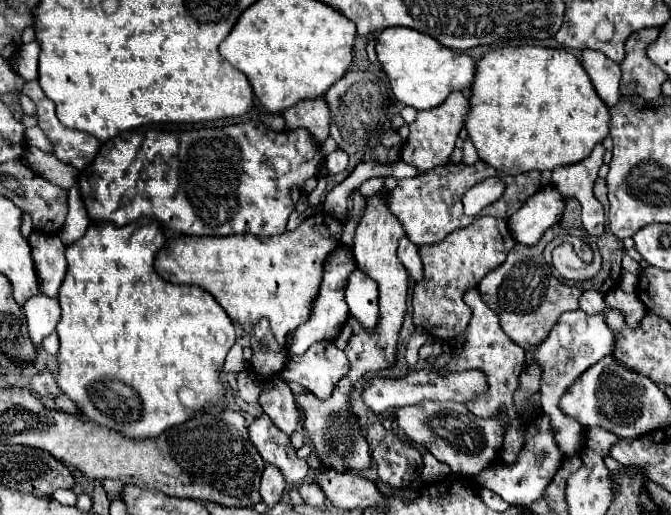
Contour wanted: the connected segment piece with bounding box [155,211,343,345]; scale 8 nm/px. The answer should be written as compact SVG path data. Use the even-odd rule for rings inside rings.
M321 211L321 213L317 213L317 215L307 217L295 231L291 231L291 233L285 231L283 235L275 235L275 237L253 237L253 235L181 237L181 239L171 239L171 241L167 241L165 249L161 249L161 253L157 255L155 269L157 269L157 273L159 273L163 279L167 279L167 281L171 281L171 283L177 283L177 285L199 285L199 287L203 287L205 291L209 291L209 293L217 299L217 303L227 311L227 315L229 315L233 321L239 321L245 331L251 331L253 325L255 325L261 317L267 317L267 319L271 321L271 329L273 329L273 335L275 335L277 343L279 343L279 345L285 345L287 335L289 335L293 329L297 329L303 321L307 321L307 317L309 317L309 313L311 313L311 305L313 305L313 301L315 301L315 293L319 291L319 285L321 285L321 279L323 279L323 263L325 263L325 259L329 257L329 253L331 253L335 247L339 247L339 237L341 237L341 233L343 233L343 221L339 221L339 219L335 219L335 217L329 217L325 211Z

